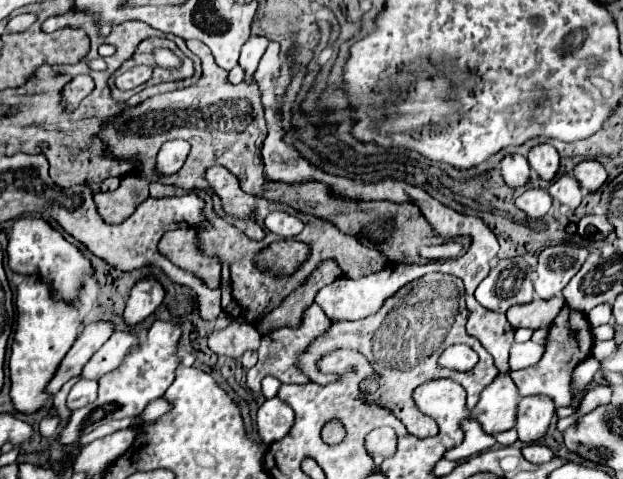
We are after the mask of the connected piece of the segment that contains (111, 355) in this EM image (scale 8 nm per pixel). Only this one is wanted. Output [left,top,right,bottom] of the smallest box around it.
[81,330,137,380]

